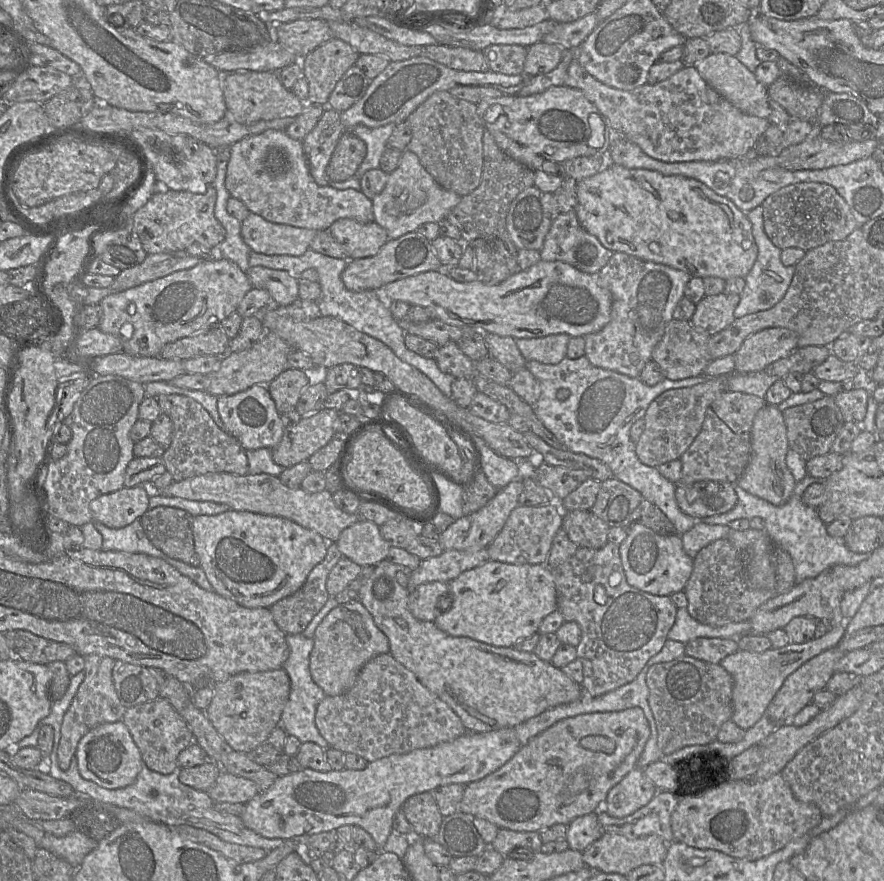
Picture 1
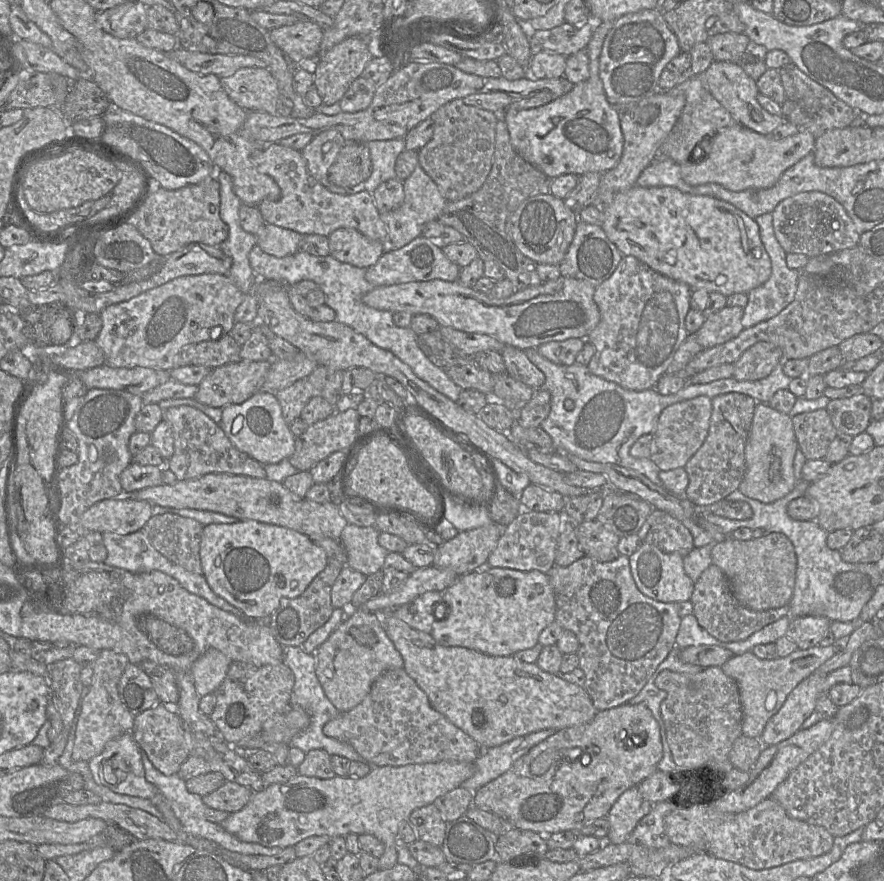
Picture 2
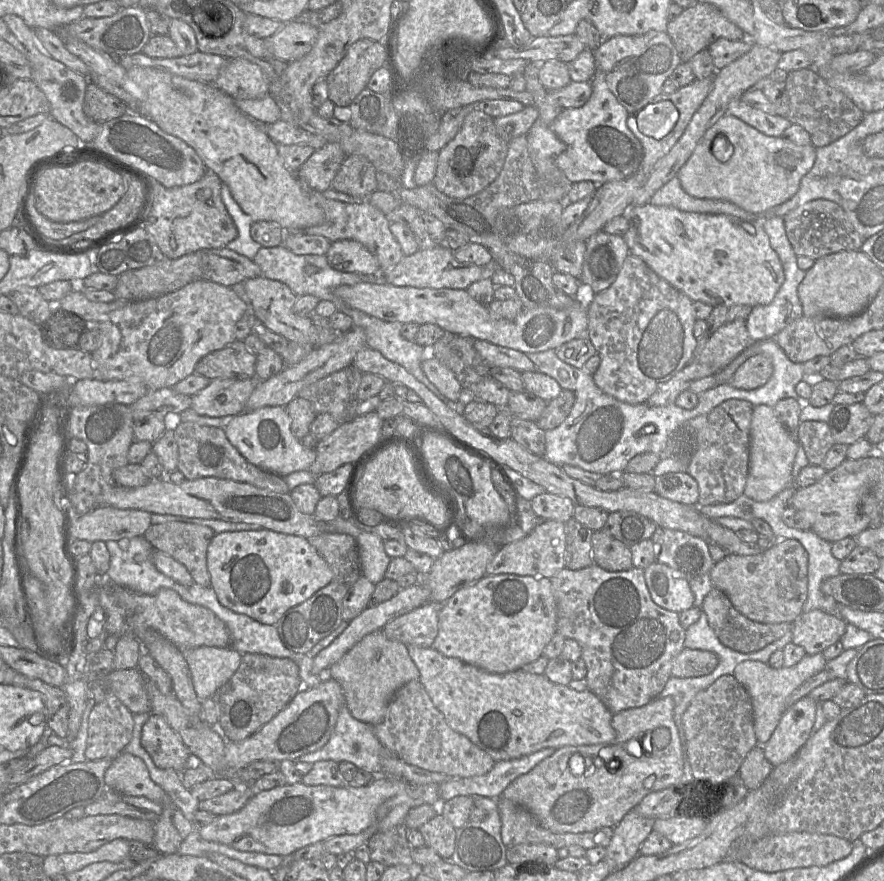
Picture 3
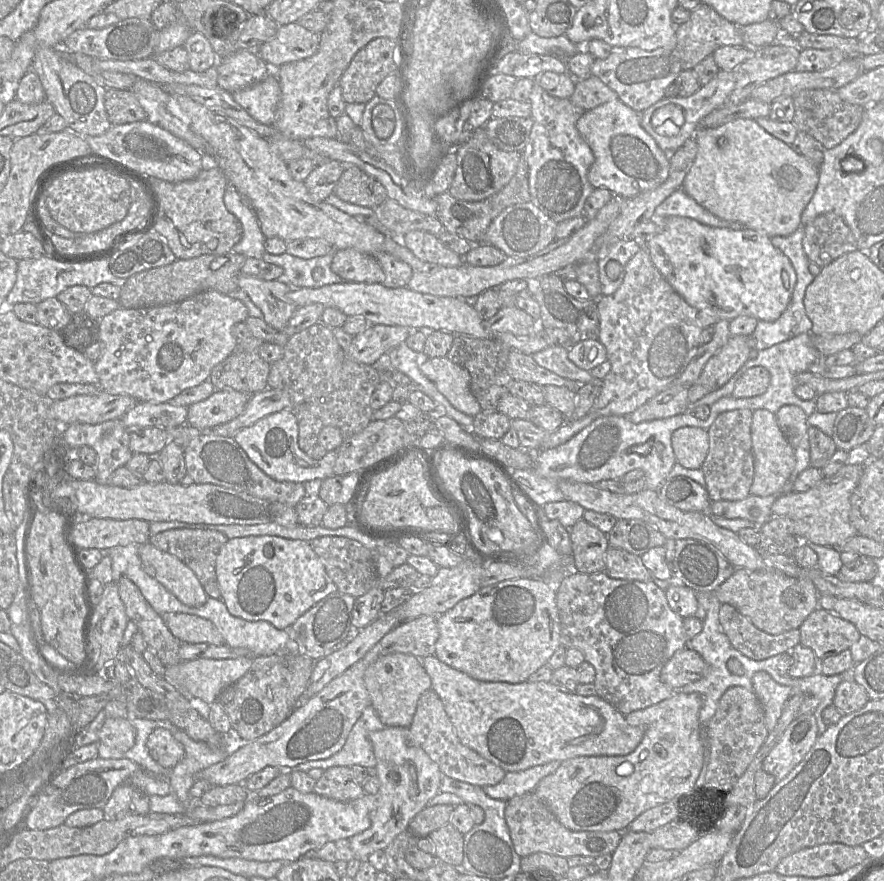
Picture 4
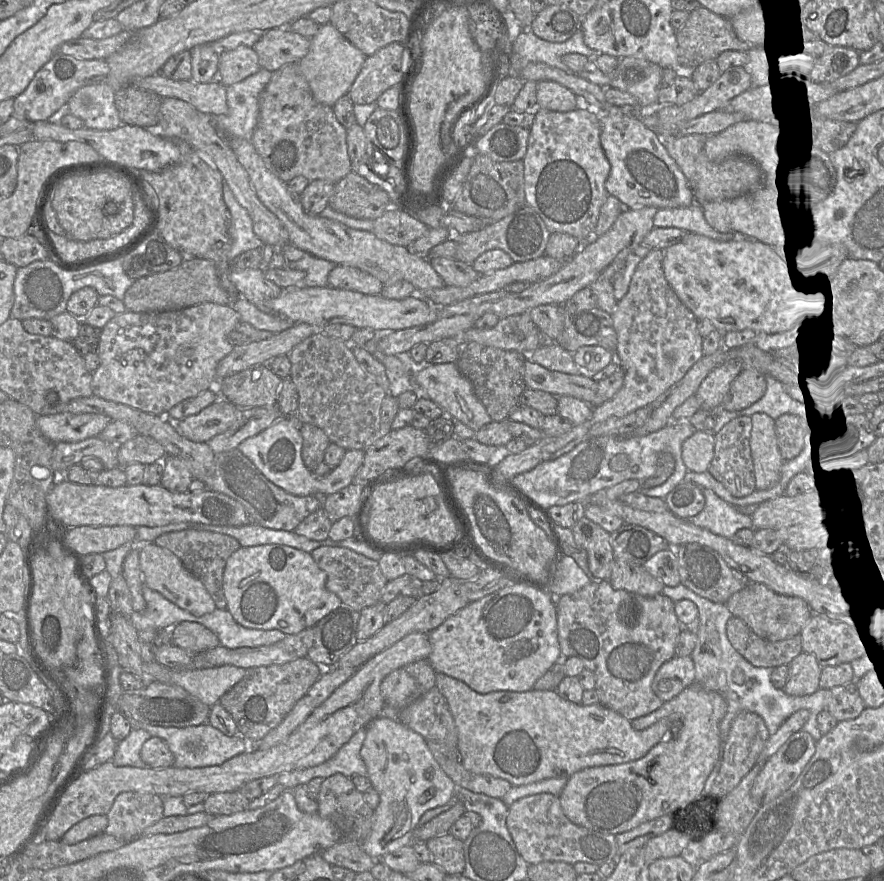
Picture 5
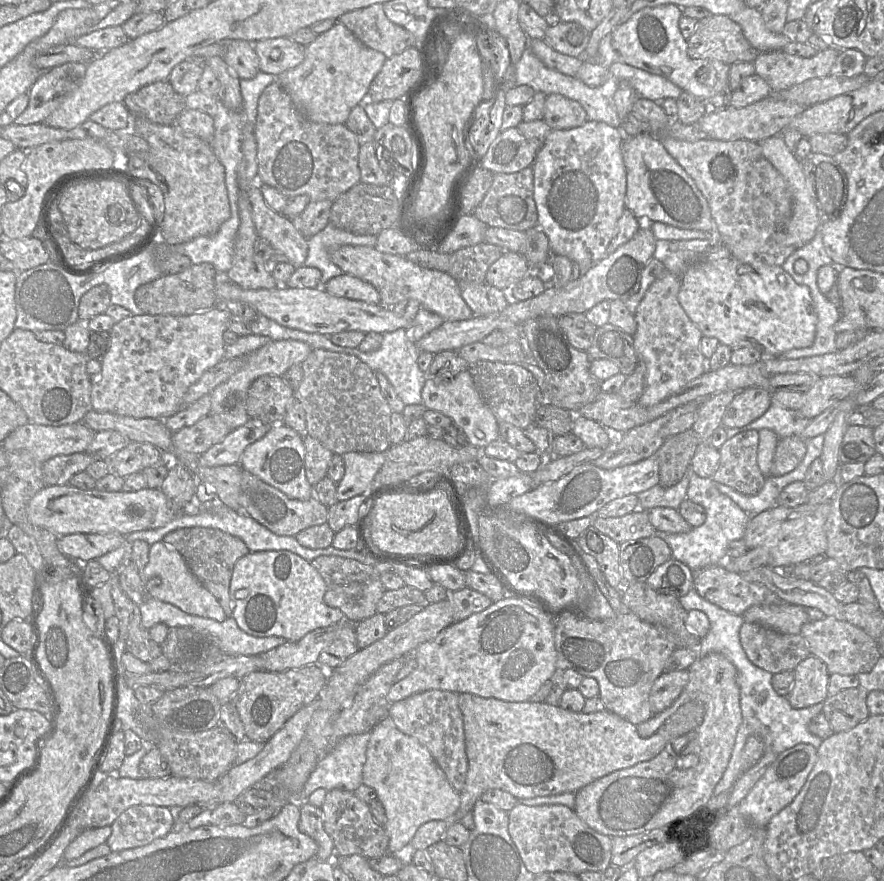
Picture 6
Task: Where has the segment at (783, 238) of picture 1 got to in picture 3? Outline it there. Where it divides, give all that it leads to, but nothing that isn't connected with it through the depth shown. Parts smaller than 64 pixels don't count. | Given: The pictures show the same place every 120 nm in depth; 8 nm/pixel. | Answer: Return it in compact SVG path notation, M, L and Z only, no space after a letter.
M811 200L788 212L783 219L787 237L798 256L816 260L844 250L860 251L864 242L843 208L830 200Z

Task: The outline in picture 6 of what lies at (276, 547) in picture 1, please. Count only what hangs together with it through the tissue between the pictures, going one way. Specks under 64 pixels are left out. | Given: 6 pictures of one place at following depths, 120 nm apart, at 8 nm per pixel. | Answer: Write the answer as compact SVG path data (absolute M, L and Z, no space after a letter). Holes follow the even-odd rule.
M287 550L250 552L243 556L234 566L229 587L233 618L243 631L257 637L282 637L291 642L300 640L315 629L346 619L341 610L326 605L325 592L325 581L312 564ZM240 589L248 590L246 598L238 599L235 596Z

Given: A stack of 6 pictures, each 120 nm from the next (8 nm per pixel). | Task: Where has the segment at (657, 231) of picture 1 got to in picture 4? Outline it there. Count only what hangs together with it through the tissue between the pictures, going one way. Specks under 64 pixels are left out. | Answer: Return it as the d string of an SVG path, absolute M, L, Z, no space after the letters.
M668 216L664 219L664 223L663 223L663 227L661 229L661 231L659 233L657 233L655 236L653 236L646 244L646 247L642 247L642 248L646 248L649 252L650 258L653 262L653 264L655 265L655 267L658 269L658 271L661 273L661 275L668 281L668 283L676 290L676 292L678 292L678 294L692 307L694 307L696 310L702 310L705 311L709 314L712 314L714 316L716 316L719 320L732 320L738 316L751 316L756 318L757 320L763 320L763 321L768 321L768 322L772 322L777 320L782 313L786 310L786 308L788 307L791 298L792 298L792 294L797 282L797 275L796 275L796 271L793 268L793 265L791 264L789 258L784 255L780 250L778 250L771 242L771 237L768 237L766 234L758 232L756 230L753 229L749 229L749 228L745 228L743 227L742 229L738 229L738 230L733 230L733 229L729 229L729 228L724 228L724 227L711 227L705 224L702 224L694 219L691 218L686 218L686 217L681 217L681 216Z

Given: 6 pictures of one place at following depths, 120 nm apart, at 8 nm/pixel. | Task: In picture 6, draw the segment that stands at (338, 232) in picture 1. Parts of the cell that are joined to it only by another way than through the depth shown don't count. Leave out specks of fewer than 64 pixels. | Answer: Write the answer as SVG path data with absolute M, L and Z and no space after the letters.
M346 273L331 278L324 286L324 290L335 297L344 297L370 304L381 303L379 292L372 284Z

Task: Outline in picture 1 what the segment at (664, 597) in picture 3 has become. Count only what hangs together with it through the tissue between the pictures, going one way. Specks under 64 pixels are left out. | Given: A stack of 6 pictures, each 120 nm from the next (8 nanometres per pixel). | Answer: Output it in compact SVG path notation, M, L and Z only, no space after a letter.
M640 522L628 528L628 535L619 550L629 585L656 596L671 596L684 591L693 571L694 559L684 551L681 535L663 536Z

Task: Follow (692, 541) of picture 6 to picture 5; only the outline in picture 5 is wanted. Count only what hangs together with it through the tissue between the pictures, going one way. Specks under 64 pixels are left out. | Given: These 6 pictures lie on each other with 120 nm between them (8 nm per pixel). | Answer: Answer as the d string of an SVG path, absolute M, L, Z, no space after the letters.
M702 489L702 491L705 507L701 513L690 519L692 523L730 539L741 529L753 530L749 515L743 514L737 507L725 502L713 491L708 489Z

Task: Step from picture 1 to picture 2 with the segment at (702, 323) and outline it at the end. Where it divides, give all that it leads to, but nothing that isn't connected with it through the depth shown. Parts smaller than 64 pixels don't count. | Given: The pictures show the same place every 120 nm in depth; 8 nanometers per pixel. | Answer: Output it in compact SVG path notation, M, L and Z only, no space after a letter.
M725 306L716 313L705 318L701 328L694 334L703 349L723 344L744 329L741 324L743 308Z

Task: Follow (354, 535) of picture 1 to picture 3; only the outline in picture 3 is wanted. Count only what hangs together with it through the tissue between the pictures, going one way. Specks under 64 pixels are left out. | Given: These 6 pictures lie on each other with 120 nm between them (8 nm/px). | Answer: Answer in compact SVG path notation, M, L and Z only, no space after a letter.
M362 531L356 537L362 576L376 584L385 578L391 558L384 550L384 541L374 533Z

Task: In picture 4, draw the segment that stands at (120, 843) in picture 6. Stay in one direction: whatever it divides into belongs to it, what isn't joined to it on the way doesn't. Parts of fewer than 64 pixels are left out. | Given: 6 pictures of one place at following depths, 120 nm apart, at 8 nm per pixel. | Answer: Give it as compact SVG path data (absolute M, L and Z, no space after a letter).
M130 783L118 786L103 808L104 819L114 821L128 815L145 816L150 812L150 797Z

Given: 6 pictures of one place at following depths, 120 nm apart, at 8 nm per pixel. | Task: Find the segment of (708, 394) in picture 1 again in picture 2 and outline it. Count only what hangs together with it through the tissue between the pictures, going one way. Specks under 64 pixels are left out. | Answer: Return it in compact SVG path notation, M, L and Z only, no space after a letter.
M698 396L671 404L661 412L656 430L652 434L649 458L660 471L684 468L707 437L711 411L712 399L707 396Z

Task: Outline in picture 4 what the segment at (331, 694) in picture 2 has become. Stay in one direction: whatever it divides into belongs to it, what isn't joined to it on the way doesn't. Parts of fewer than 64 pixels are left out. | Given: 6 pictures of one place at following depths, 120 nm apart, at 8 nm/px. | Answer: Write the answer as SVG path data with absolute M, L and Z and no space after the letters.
M398 652L381 656L372 663L365 671L364 682L371 706L387 727L408 728L413 721L419 698L424 692L432 689L431 679L421 659L411 654Z

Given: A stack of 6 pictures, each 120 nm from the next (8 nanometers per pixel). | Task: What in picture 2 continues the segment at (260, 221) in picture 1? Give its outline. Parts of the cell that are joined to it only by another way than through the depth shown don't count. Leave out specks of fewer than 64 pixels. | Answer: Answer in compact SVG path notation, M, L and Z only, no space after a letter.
M266 223L256 235L256 245L269 255L284 258L300 250L300 242L303 236L293 230Z

